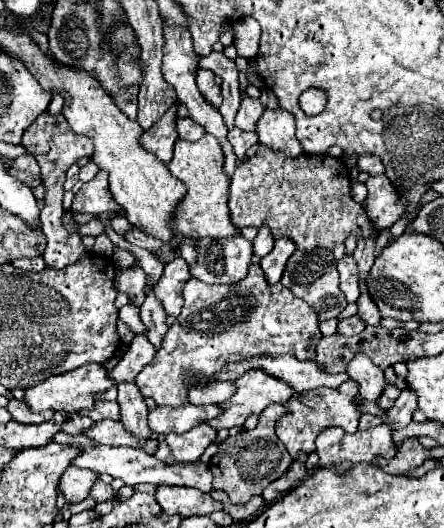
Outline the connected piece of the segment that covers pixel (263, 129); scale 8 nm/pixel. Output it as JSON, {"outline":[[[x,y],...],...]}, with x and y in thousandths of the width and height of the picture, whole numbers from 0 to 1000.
{"outline":[[[635,205],[595,208],[595,216],[586,220],[586,231],[581,231],[586,273],[613,284],[640,288],[649,299],[671,299],[676,292],[685,292],[662,250],[667,250],[662,223]]]}

